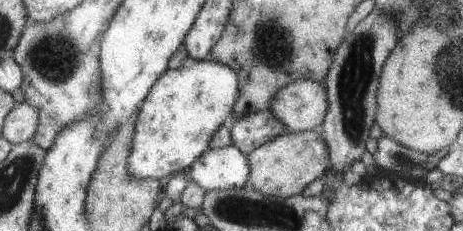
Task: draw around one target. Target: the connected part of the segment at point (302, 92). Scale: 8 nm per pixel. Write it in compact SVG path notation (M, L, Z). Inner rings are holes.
M300 79L279 90L268 111L272 111L275 119L283 125L284 133L299 133L322 128L328 107L327 88L324 83Z

